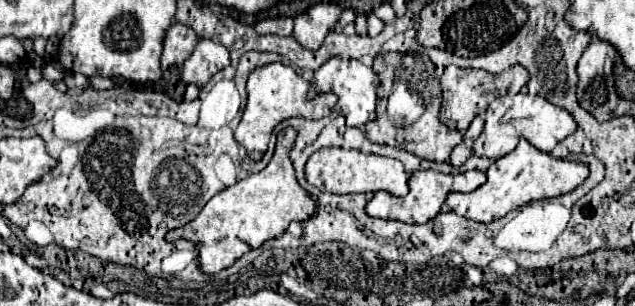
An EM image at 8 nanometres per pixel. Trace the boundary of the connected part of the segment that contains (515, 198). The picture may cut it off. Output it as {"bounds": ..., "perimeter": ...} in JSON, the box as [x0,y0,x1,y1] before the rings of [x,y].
{"bounds":[446,139,588,223],"perimeter":[[[522,139],[512,153],[496,159],[488,167],[486,175],[488,175],[488,181],[480,185],[476,191],[450,193],[446,199],[446,205],[466,219],[490,223],[530,201],[558,197],[576,189],[588,177],[588,165],[568,161],[568,159],[558,159],[552,153],[544,153],[536,149],[532,143],[528,143],[526,139]]]}

